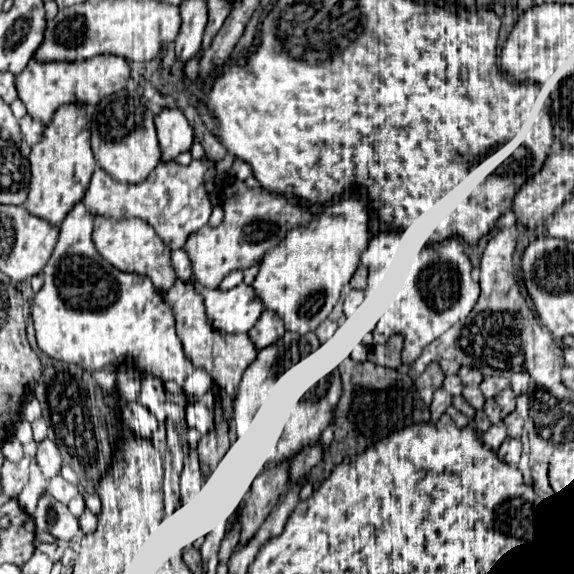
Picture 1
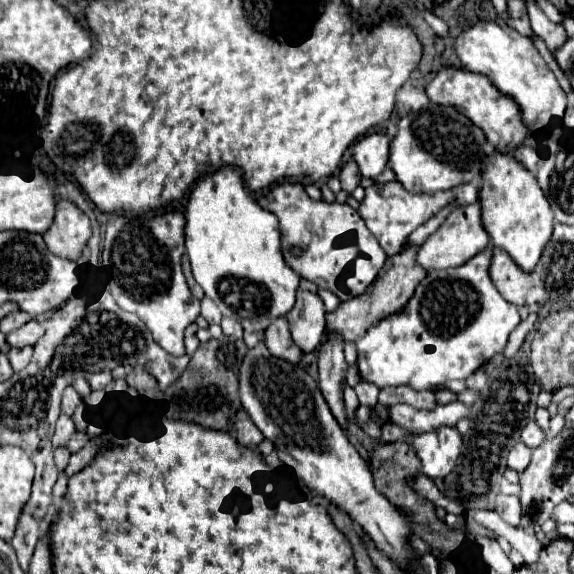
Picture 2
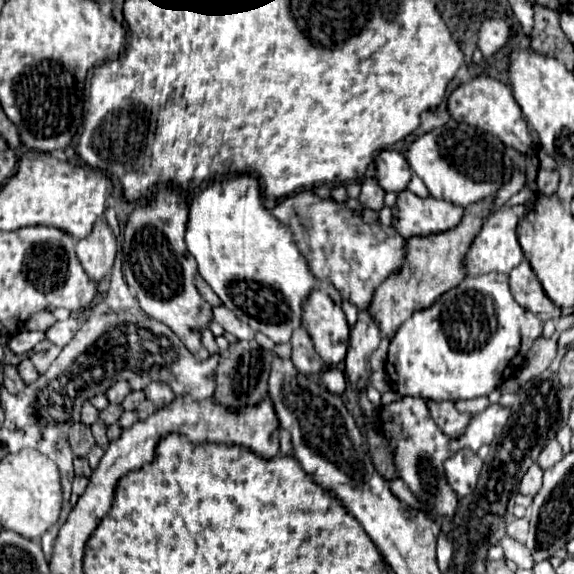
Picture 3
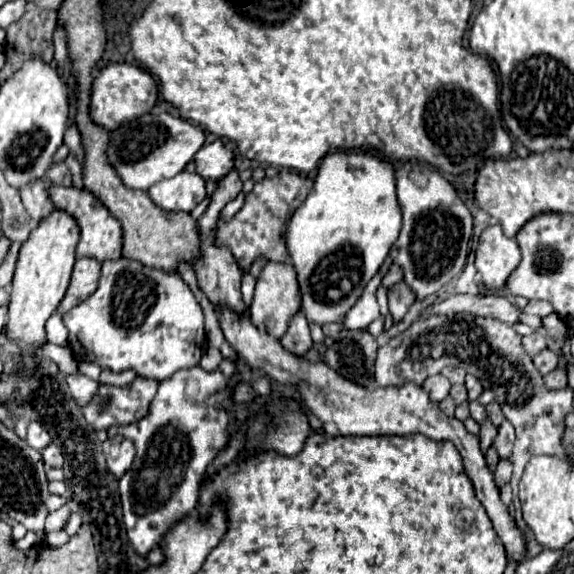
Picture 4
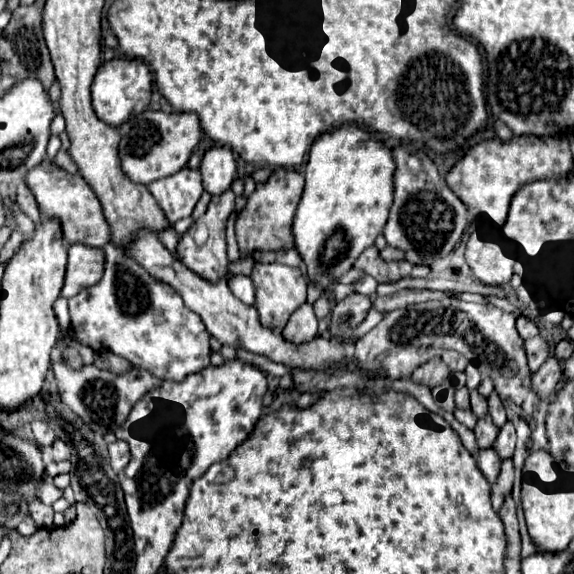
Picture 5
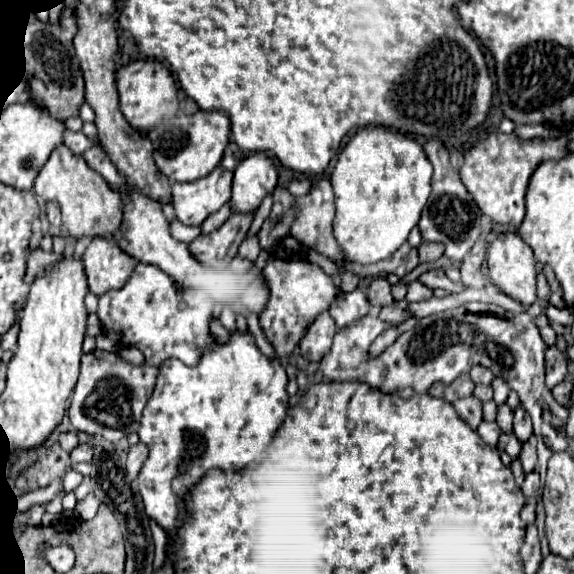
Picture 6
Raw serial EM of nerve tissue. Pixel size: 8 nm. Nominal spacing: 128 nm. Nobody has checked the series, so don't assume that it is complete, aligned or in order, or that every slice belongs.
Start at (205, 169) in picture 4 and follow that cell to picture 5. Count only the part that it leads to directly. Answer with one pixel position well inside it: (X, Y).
(218, 167)

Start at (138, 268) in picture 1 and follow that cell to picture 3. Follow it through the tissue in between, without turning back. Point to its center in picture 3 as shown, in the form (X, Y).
(496, 249)

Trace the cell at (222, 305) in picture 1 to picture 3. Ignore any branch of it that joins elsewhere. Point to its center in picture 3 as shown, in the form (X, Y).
(323, 320)

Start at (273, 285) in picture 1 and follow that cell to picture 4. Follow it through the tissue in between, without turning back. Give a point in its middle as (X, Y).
(346, 229)

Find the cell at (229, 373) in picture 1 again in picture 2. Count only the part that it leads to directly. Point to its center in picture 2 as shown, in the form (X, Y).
(393, 287)

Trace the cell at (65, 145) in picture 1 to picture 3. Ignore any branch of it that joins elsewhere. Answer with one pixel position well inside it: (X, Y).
(554, 244)

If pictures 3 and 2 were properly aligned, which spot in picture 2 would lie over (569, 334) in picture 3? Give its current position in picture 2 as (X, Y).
(542, 322)

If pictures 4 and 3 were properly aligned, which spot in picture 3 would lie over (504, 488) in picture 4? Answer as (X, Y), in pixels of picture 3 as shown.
(87, 493)

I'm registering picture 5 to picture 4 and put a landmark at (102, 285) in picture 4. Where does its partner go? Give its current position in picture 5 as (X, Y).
(100, 278)

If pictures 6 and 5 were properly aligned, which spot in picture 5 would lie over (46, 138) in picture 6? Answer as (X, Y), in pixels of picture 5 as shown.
(22, 138)

